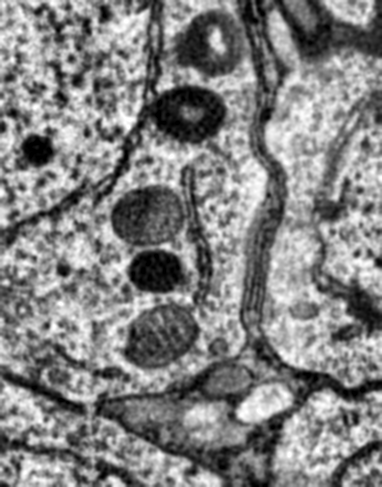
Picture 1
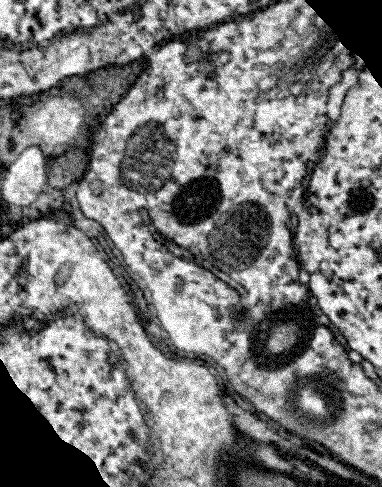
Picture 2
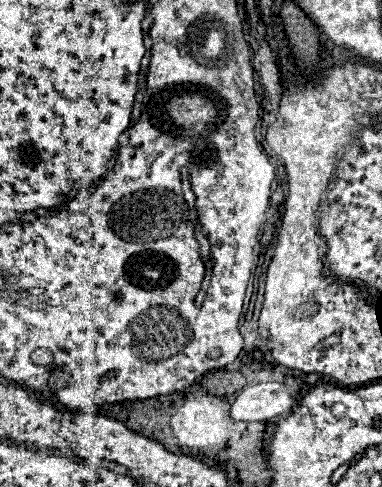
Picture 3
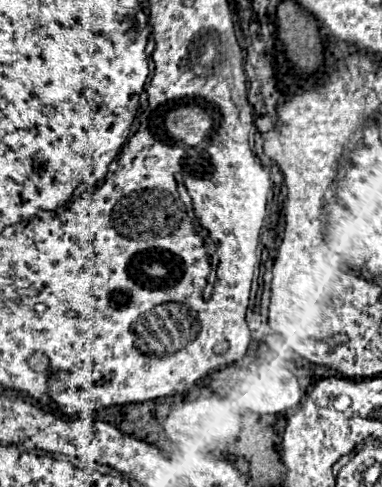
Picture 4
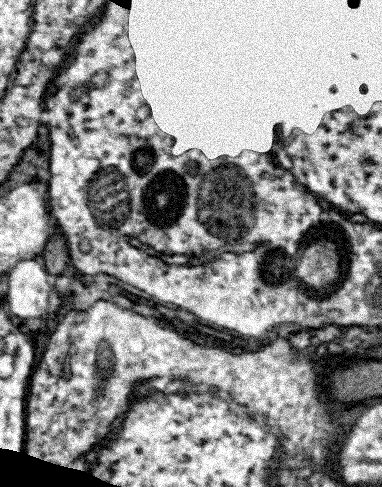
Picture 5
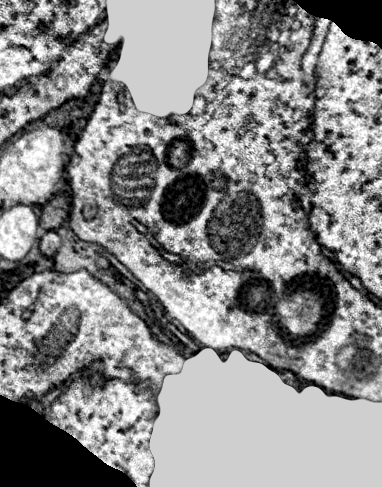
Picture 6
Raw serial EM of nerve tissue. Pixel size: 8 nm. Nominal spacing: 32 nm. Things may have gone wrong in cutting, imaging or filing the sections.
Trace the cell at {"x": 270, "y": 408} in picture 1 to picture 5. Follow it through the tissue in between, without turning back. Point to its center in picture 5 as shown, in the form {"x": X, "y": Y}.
{"x": 28, "y": 291}

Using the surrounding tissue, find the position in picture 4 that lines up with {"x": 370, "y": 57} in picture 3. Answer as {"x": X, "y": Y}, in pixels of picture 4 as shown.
{"x": 373, "y": 45}

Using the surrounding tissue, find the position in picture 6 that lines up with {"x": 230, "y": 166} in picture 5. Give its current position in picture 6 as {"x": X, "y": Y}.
{"x": 252, "y": 194}

